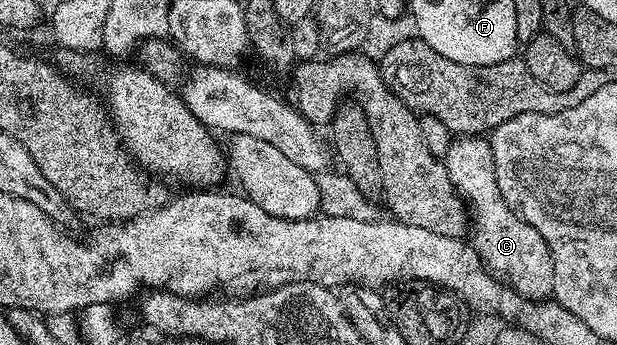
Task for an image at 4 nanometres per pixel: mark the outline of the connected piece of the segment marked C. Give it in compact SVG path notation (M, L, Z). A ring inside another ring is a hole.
M464 134L453 140L456 141L449 146L448 153L443 153L442 159L452 184L474 213L474 227L470 232L472 247L482 258L488 271L497 278L503 278L518 295L530 300L551 297L554 278L552 255L542 234L538 234L534 226L520 219L504 203L494 174L491 143L476 134Z

